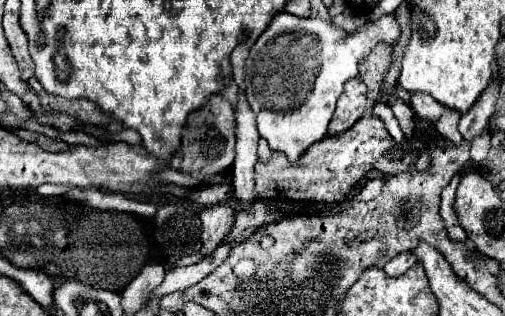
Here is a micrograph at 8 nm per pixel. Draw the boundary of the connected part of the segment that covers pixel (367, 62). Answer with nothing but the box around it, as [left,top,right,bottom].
[360,45,392,103]

